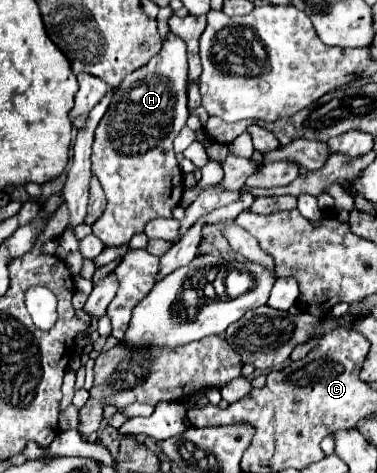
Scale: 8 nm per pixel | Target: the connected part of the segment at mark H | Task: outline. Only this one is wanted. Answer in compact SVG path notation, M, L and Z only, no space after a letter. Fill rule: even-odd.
M168 34L162 50L140 70L126 76L112 98L112 104L104 118L100 120L92 146L92 174L100 180L106 194L106 210L92 224L92 234L98 236L104 246L120 246L128 242L134 234L144 232L144 226L154 218L172 218L172 210L180 204L184 186L184 174L178 166L178 160L172 150L174 138L186 126L190 116L188 110L188 62L186 62L186 44Z

